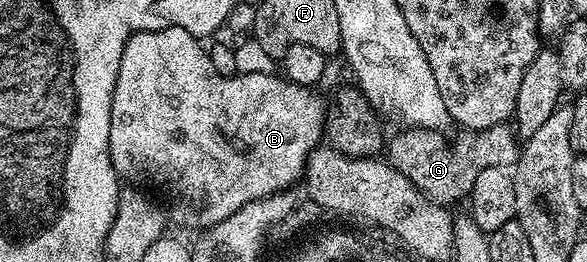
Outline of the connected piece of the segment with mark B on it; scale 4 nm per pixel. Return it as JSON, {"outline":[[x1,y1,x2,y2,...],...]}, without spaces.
{"outline":[[157,28,154,32,136,32,129,39,123,50,123,58,119,62,119,74,113,91,109,153,118,177,125,178,130,168,139,179,158,184,171,199,181,203,167,208,172,223,174,220,175,223,186,224,189,228,208,230,217,223,223,222,224,219,231,218,241,209,250,207,256,200,267,199,285,188,296,185,304,177,309,156,322,143,321,135,324,137,327,132,327,104,313,93,316,91,312,87,293,84,281,74,247,73,223,77,216,72,208,51,203,46,201,49,201,44,202,41,191,35,186,28]]}

